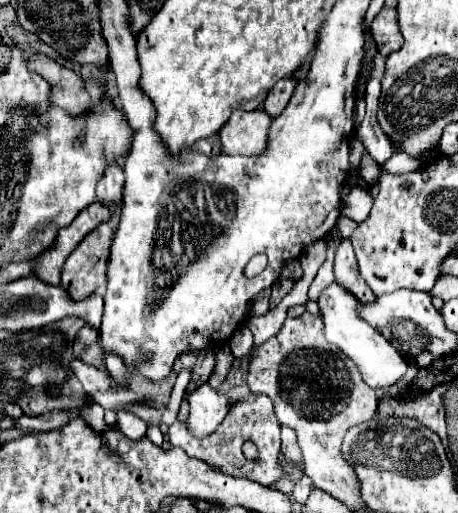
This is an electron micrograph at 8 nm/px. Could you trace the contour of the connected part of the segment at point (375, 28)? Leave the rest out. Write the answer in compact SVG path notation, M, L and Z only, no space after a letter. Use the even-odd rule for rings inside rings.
M383 8L375 20L371 22L371 34L377 42L377 50L383 56L389 56L391 52L399 50L403 46L403 36L399 32L399 22L397 22L397 10L395 8Z

